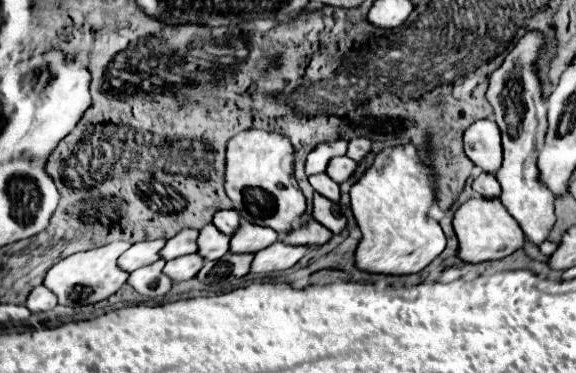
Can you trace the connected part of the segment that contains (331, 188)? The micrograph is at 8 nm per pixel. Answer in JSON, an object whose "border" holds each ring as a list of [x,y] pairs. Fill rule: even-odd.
{"border":[[[325,172],[323,174],[315,174],[315,176],[309,176],[309,182],[311,186],[325,198],[333,200],[333,202],[339,202],[339,184],[333,182]]]}

